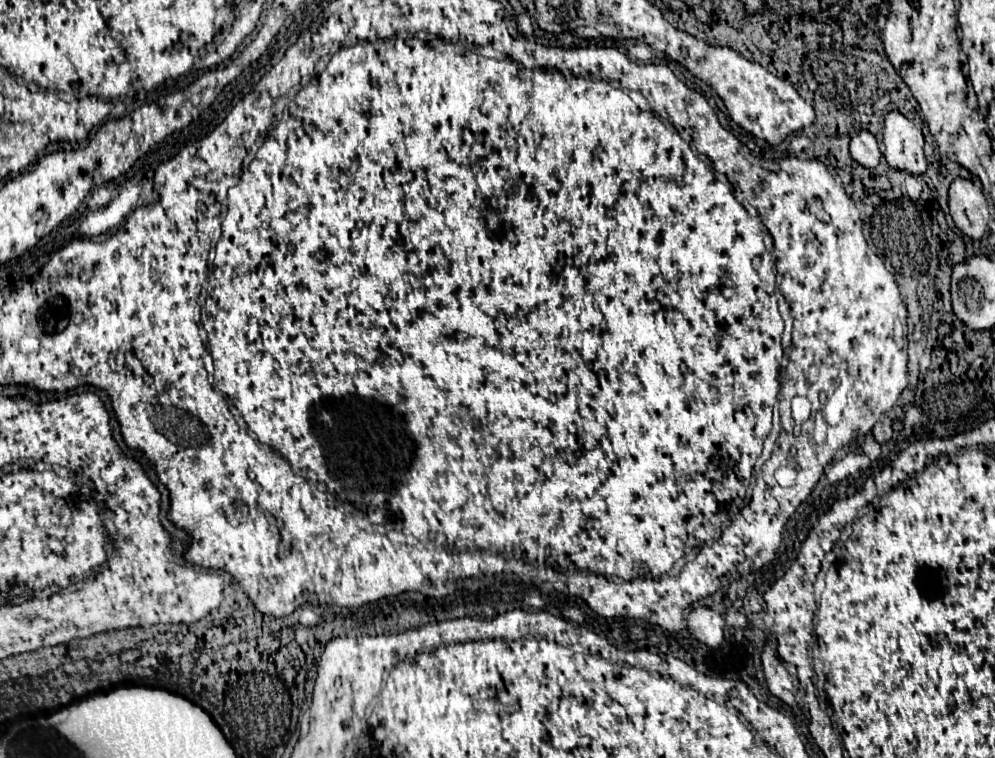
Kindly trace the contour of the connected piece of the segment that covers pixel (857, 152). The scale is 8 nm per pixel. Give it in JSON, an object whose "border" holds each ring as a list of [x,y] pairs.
{"border":[[[858,132],[850,140],[850,156],[866,168],[876,168],[882,152],[878,150],[876,138],[870,132]]]}

